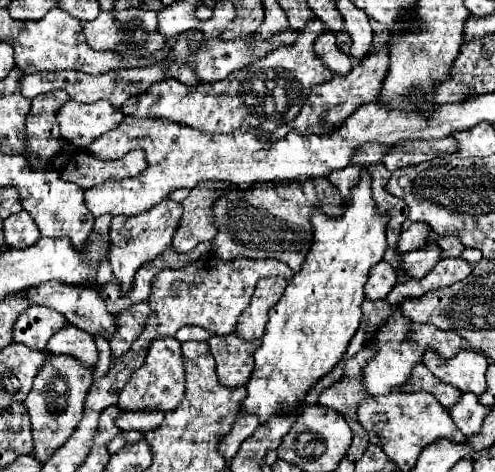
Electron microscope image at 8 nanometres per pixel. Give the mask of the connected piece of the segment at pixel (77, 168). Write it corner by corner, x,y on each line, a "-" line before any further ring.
141,149
127,153
123,159
101,161
89,151
77,151
71,155
69,163
63,167
63,181
77,183
83,189
101,185
107,181
123,181
137,177
147,169
147,159

